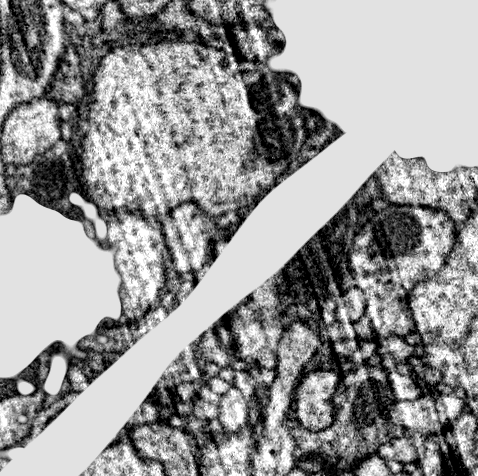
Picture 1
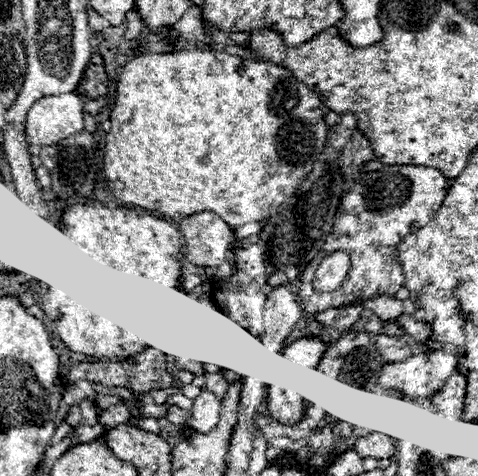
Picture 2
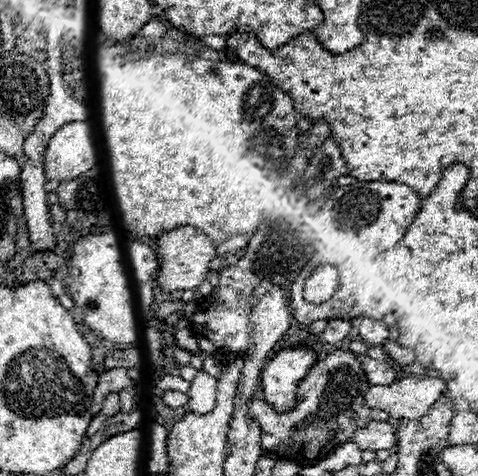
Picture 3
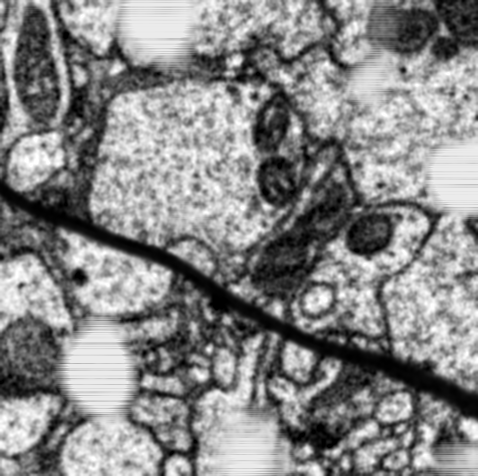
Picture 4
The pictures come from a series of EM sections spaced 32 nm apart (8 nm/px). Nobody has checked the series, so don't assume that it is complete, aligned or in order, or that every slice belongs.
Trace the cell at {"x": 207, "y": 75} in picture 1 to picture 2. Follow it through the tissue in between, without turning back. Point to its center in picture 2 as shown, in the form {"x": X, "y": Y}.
{"x": 197, "y": 136}

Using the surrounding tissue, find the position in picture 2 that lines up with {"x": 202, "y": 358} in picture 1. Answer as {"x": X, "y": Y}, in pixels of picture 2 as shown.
{"x": 176, "y": 368}

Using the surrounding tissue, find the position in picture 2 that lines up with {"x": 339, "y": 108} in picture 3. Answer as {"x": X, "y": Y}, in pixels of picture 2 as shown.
{"x": 363, "y": 99}

